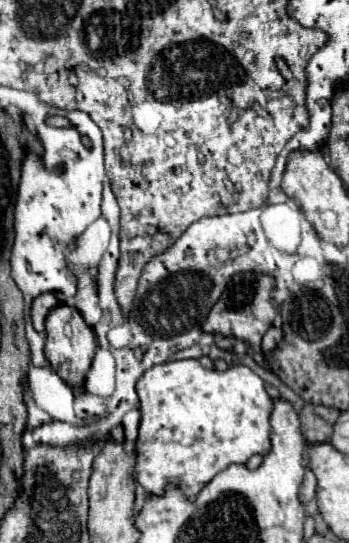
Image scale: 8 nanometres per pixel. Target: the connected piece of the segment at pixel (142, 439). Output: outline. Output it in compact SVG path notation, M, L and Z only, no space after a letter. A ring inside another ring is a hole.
M176 360L152 366L136 384L140 398L140 430L136 440L136 480L154 494L164 494L164 484L176 484L188 500L196 500L198 492L228 464L246 464L254 454L270 452L270 412L272 400L264 390L258 374L248 366L232 366L224 372L208 370L198 360Z

